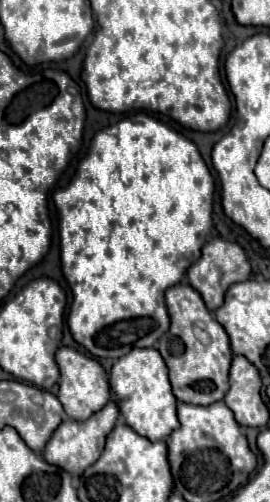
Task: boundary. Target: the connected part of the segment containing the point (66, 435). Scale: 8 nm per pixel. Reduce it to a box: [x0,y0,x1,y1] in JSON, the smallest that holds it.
[43,400,119,474]

